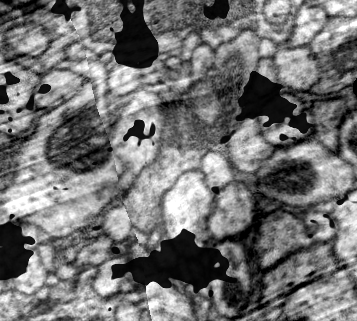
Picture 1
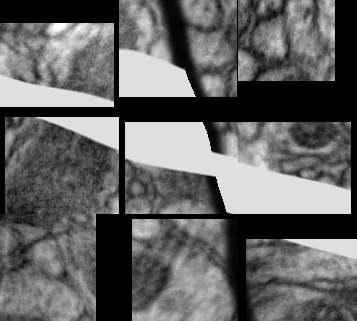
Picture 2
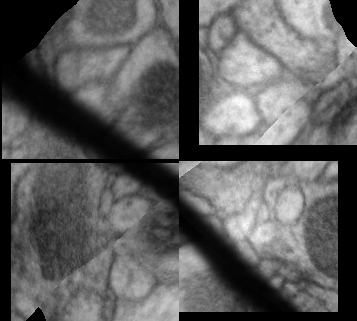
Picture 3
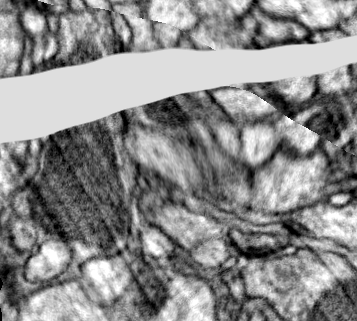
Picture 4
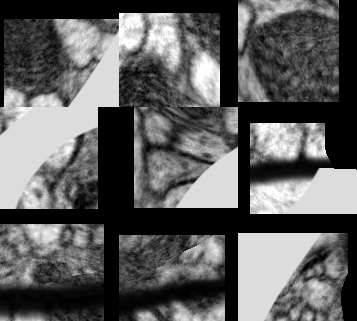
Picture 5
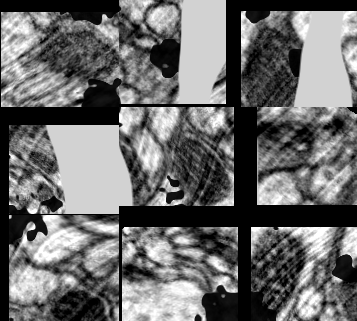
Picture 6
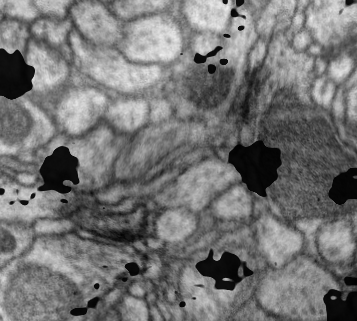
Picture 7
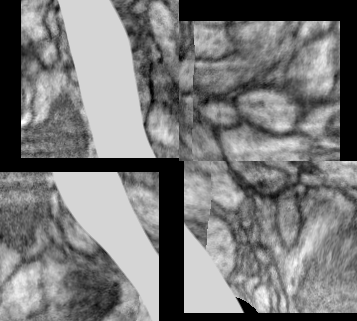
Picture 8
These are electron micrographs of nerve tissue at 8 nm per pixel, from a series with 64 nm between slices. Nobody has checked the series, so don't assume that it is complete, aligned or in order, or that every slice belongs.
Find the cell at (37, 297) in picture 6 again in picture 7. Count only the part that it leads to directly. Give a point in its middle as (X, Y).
(208, 8)

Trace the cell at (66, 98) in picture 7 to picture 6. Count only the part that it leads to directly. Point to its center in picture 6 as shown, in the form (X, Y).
(161, 115)

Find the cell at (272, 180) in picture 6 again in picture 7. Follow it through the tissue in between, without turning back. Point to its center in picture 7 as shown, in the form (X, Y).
(83, 164)

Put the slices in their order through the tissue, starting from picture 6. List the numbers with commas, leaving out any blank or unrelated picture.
6, 5, 3, 1, 2, 8, 4, 7

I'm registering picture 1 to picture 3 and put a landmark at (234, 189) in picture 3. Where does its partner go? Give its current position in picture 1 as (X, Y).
(142, 208)

